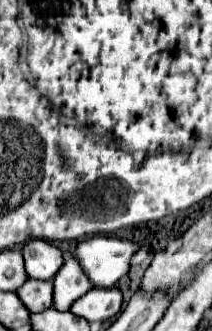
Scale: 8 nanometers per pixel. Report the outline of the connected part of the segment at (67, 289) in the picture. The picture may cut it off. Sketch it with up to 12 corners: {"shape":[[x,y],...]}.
{"shape":[[69,257],[53,279],[55,309],[71,303],[93,289],[81,263]]}

